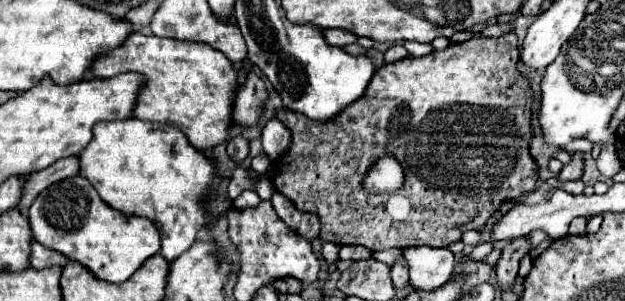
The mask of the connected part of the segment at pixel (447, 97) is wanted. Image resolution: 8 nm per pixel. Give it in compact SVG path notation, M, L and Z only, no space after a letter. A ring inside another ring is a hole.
M513 32L503 34L499 38L485 38L481 34L473 34L471 40L461 42L461 44L449 44L445 50L431 52L427 56L415 58L407 56L403 60L383 64L381 68L375 70L373 80L369 82L369 88L365 94L353 102L353 106L345 108L333 122L321 124L315 120L309 120L307 116L291 110L279 110L279 120L291 130L293 142L287 150L287 154L277 162L277 172L273 176L273 186L277 186L277 192L287 196L299 210L303 212L315 212L321 218L321 234L319 238L323 242L333 242L337 246L343 244L361 244L369 250L387 250L387 248L409 248L409 246L449 246L461 240L463 232L467 230L483 230L489 218L499 210L499 206L507 200L521 198L523 194L531 192L537 184L537 162L529 154L529 142L533 138L533 128L531 128L531 104L533 104L533 90L529 80L517 70L517 58L519 58L519 48L517 48L517 36ZM391 148L391 152L401 158L401 164L405 168L405 184L399 192L391 196L367 196L361 190L361 180L367 168L371 166L371 156L377 156L381 150Z

